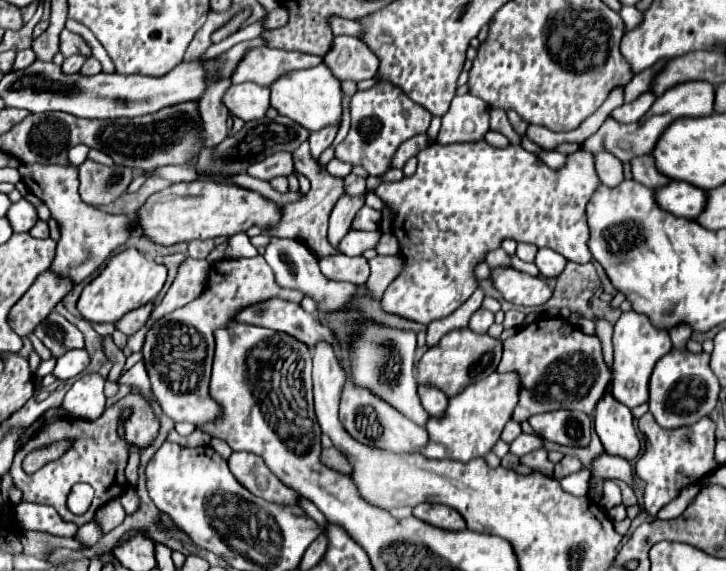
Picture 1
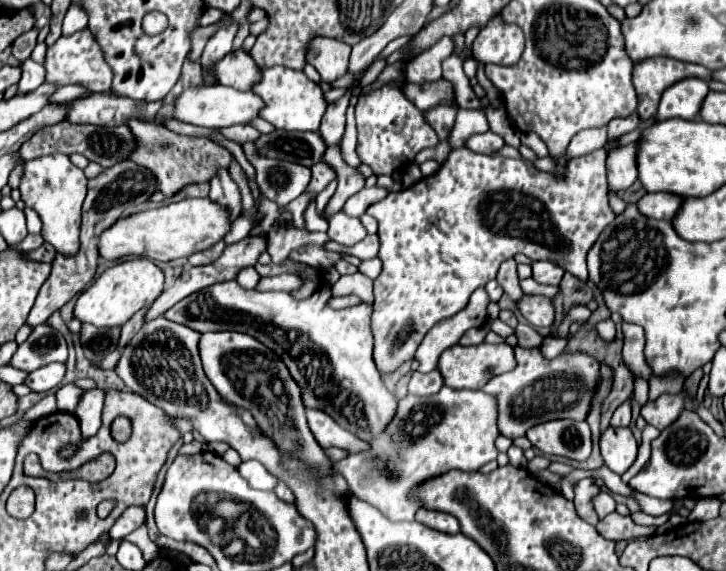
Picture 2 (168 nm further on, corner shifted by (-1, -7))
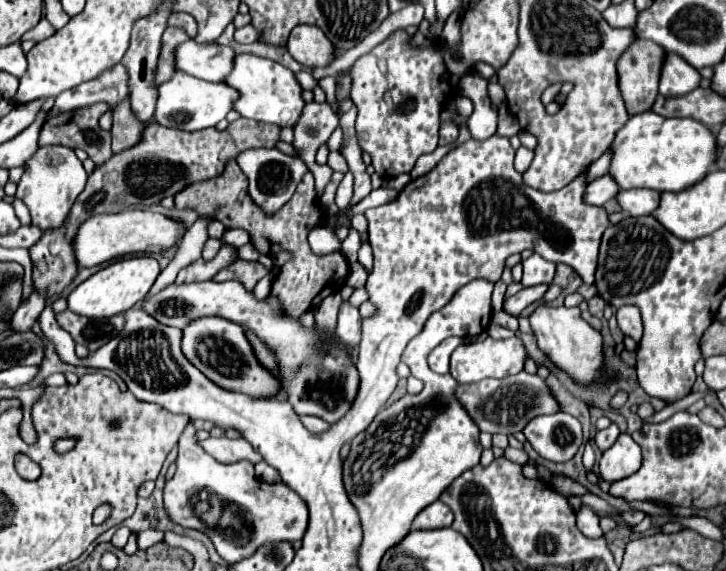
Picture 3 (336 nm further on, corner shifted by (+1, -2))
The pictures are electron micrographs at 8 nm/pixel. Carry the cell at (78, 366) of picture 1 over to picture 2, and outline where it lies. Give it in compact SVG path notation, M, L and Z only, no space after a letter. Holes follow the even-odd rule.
M47 364L47 368L39 368L25 378L25 386L33 392L47 392L55 388L65 374L65 364Z

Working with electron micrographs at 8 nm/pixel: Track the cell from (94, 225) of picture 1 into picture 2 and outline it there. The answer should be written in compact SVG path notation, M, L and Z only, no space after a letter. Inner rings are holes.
M51 154L43 158L35 158L25 162L21 176L21 200L25 206L33 208L41 222L41 236L49 242L57 252L75 254L79 250L79 224L81 224L81 204L87 194L87 178L81 168L73 166L69 156Z

